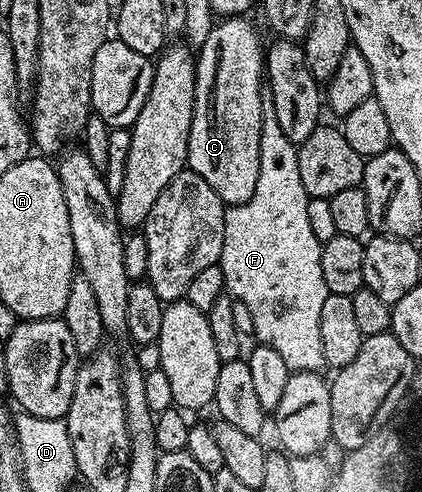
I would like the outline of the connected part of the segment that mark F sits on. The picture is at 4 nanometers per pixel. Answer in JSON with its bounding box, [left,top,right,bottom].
[219,84,328,372]

